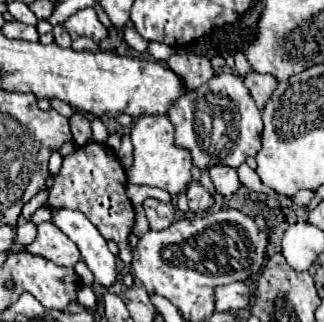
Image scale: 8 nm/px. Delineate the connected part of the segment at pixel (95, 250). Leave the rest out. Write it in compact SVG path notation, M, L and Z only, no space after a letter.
M53 209L53 223L79 247L81 257L95 275L95 283L111 287L119 273L117 257L109 251L97 227L83 213L71 209Z

